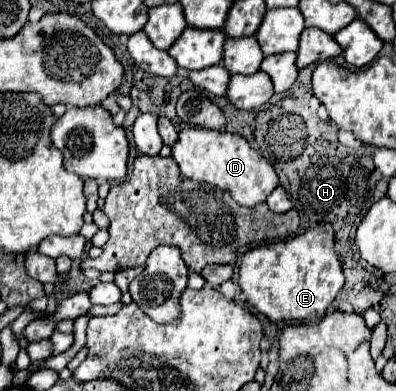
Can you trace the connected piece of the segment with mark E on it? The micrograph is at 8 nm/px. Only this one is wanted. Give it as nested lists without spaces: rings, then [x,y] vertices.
[[[323,222],[295,238],[247,250],[239,268],[239,284],[247,302],[271,322],[321,320],[345,284],[341,262],[333,246],[333,228]]]

